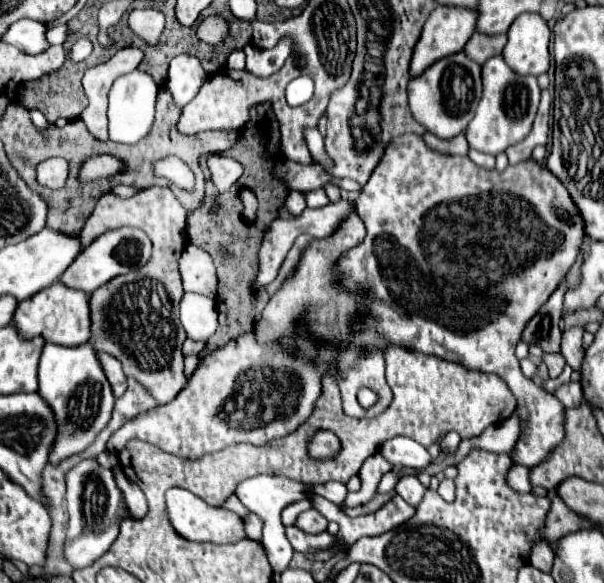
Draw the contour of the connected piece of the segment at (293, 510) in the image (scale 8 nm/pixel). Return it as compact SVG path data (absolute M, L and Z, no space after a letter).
M308 498L298 500L298 502L290 504L290 506L286 506L286 508L284 508L284 512L282 512L282 522L284 522L286 526L294 524L294 522L296 522L296 518L298 518L298 514L300 514L300 512L304 512L304 510L308 510L308 508L312 508L312 504L310 504L310 500L308 500Z

